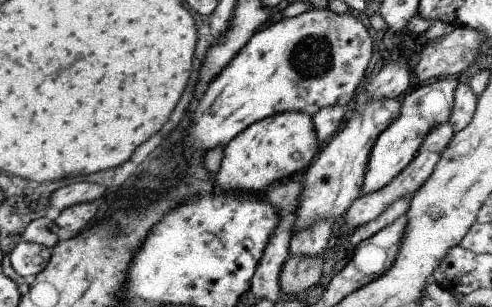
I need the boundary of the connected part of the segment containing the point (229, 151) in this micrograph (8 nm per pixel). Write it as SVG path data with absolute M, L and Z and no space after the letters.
M287 111L265 117L235 135L223 149L214 184L222 191L253 191L262 194L263 187L290 177L298 177L313 161L318 147L313 117L299 111Z

